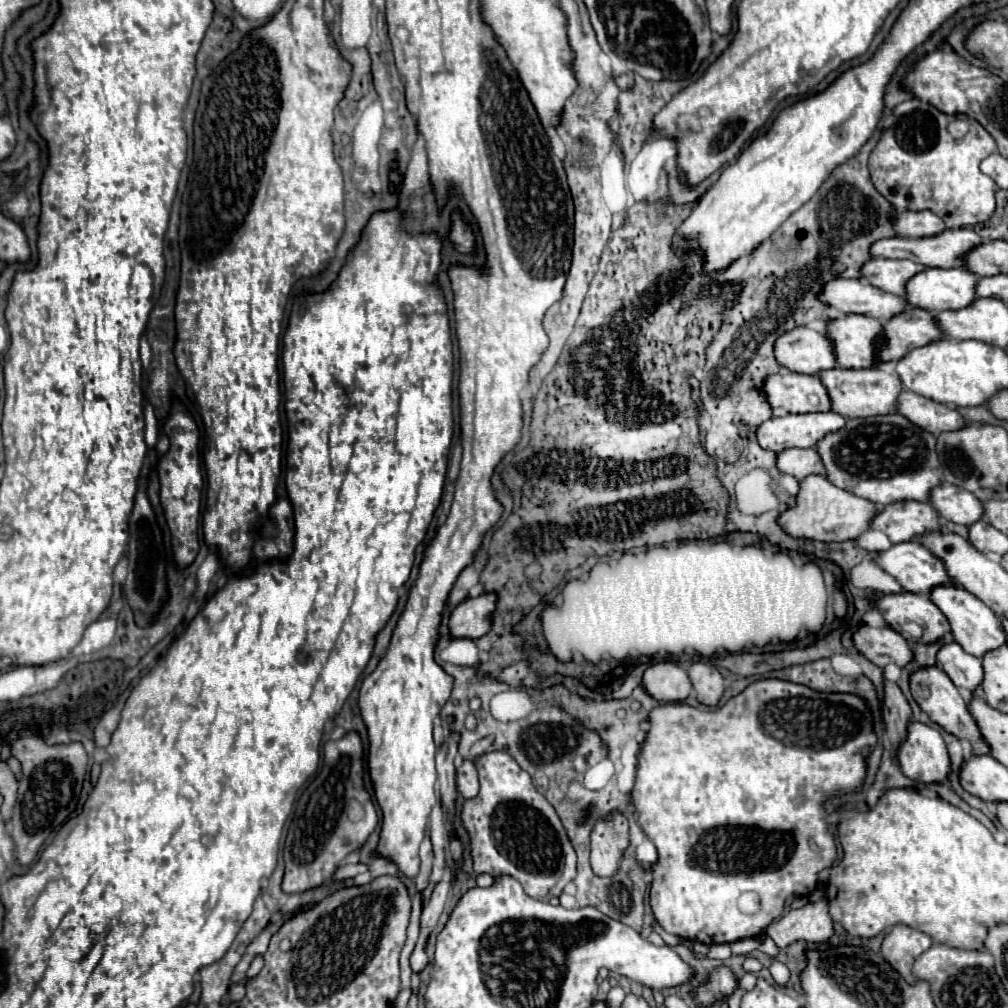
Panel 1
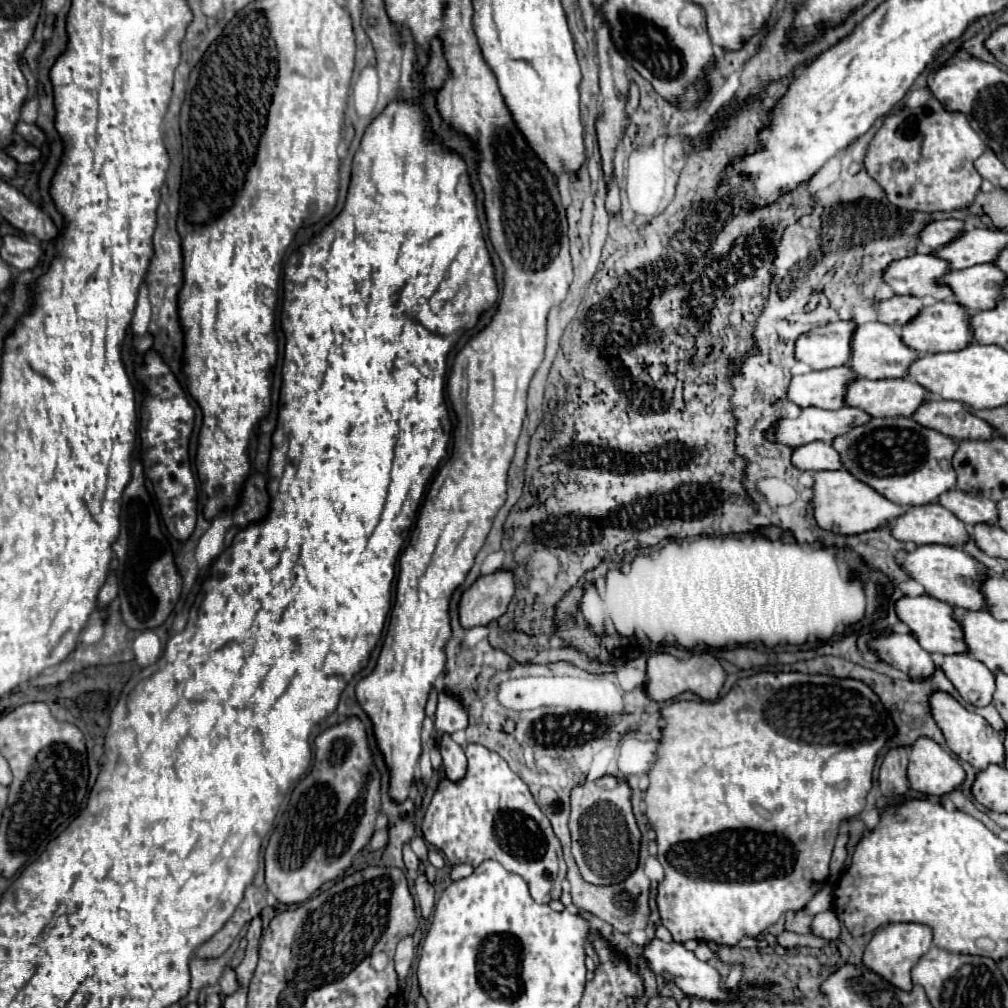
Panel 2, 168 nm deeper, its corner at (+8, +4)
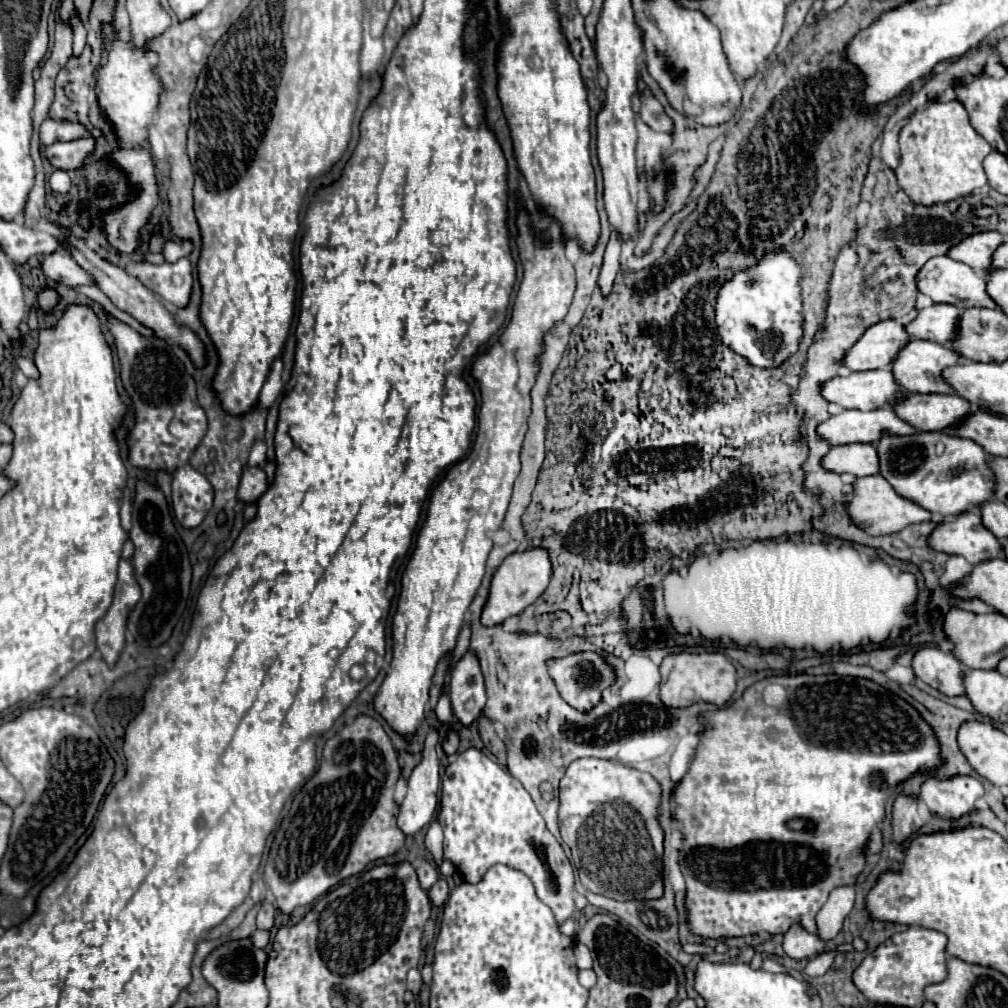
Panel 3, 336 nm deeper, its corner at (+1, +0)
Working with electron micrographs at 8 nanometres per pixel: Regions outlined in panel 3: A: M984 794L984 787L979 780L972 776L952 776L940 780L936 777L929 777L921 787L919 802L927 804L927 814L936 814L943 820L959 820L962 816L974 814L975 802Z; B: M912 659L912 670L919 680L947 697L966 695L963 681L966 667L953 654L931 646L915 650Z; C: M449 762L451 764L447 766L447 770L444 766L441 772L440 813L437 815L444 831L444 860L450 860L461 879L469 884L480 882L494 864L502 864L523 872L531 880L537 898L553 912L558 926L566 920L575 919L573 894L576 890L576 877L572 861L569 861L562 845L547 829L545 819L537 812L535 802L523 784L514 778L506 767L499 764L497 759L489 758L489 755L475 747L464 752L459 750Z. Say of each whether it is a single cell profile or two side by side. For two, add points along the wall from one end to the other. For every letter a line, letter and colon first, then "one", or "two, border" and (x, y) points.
A: one
B: one
C: one

